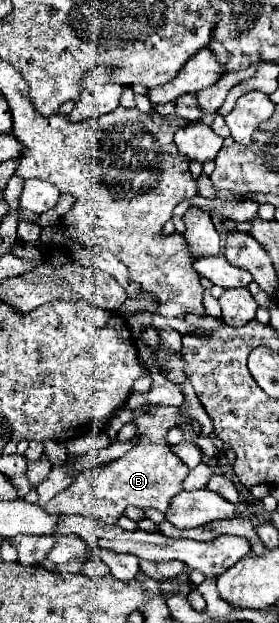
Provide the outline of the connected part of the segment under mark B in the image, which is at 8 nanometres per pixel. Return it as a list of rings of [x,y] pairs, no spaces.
[[[150,406],[150,410],[132,420],[136,424],[138,444],[126,452],[122,458],[112,460],[100,468],[80,472],[74,482],[58,492],[44,510],[50,514],[86,514],[90,518],[100,518],[108,524],[116,524],[128,504],[136,508],[156,508],[166,512],[170,506],[170,498],[182,490],[182,482],[188,474],[188,466],[170,450],[166,440],[168,430],[174,426],[182,426],[186,416],[182,408],[174,406]]]

